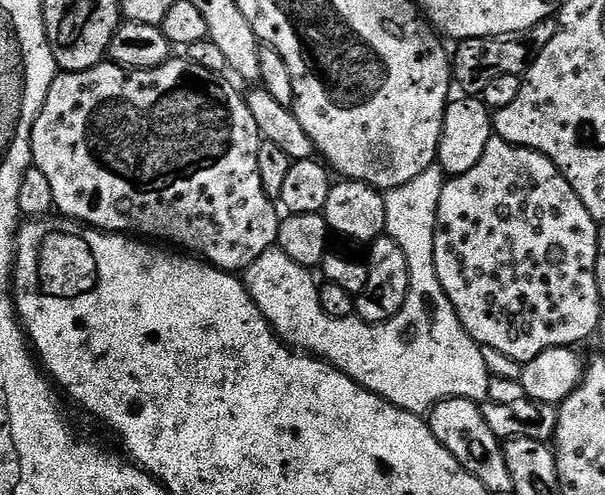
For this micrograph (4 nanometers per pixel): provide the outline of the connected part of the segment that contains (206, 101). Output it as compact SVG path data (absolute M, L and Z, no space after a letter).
M169 57L162 65L145 71L119 67L117 63L105 61L85 71L66 71L57 74L56 80L50 85L50 93L46 93L46 101L34 121L32 161L45 175L46 181L50 181L50 190L54 192L56 202L55 210L63 218L95 227L97 231L135 233L145 240L159 241L169 248L191 253L203 259L205 263L211 263L219 271L243 273L251 263L258 261L258 257L262 257L262 253L276 246L282 218L277 204L270 197L266 197L266 189L262 189L262 177L258 177L258 149L262 142L260 130L258 125L254 125L247 98L243 94L239 95L227 83L227 78L210 73L210 69L202 69L202 65L194 65L186 57L176 58Z

